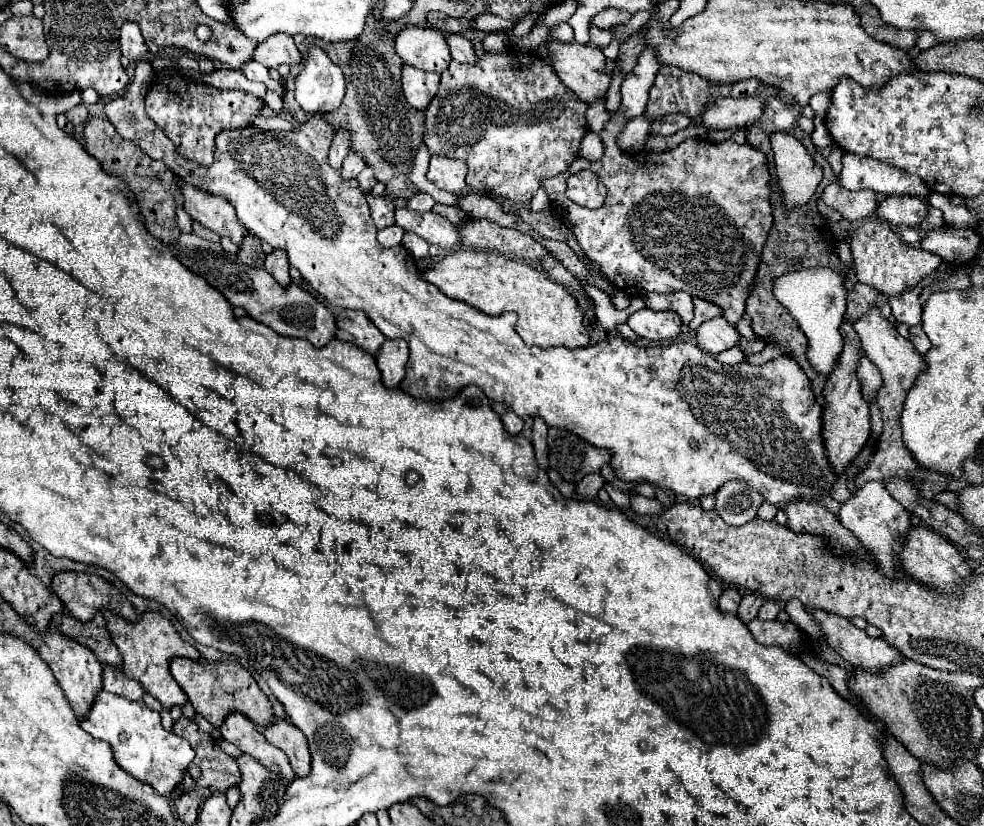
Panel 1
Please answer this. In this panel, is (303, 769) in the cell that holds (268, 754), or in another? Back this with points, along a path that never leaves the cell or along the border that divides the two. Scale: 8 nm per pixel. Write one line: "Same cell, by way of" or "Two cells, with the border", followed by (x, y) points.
Two cells, with the border (260, 729), (262, 735), (272, 745), (275, 745), (279, 750), (282, 750), (288, 756), (291, 768), (294, 770), (294, 773), (297, 776)

